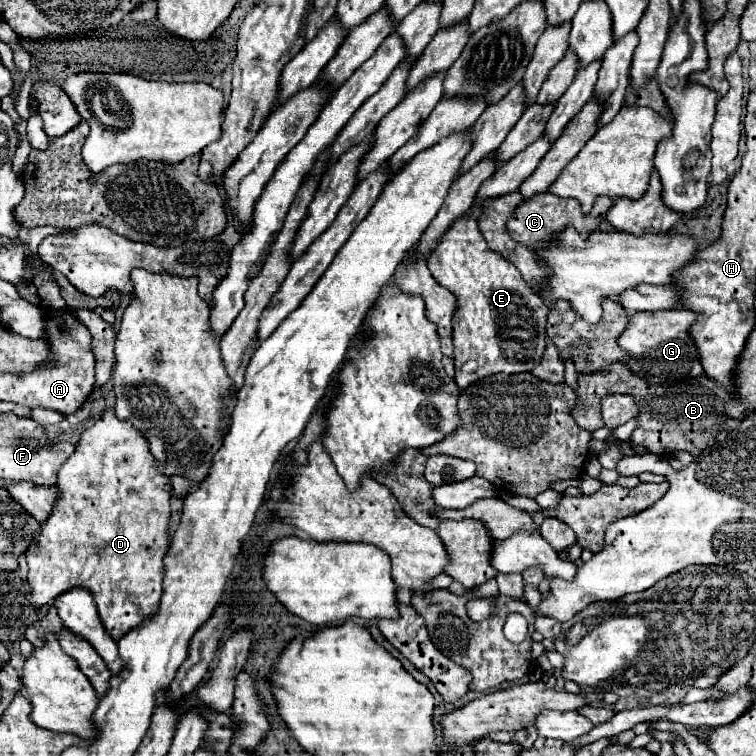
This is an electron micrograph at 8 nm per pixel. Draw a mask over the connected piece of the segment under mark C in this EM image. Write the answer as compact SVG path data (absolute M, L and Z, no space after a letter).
M543 192L543 194L537 194L529 200L523 200L515 212L511 214L511 218L507 220L507 232L509 236L513 236L513 240L525 244L525 246L537 246L537 244L545 244L555 232L561 232L561 228L565 228L567 224L573 224L577 228L577 232L583 232L585 236L595 232L603 220L603 216L607 214L609 206L613 204L611 198L607 196L599 196L595 200L595 206L589 214L583 214L581 212L581 206L577 200L573 198L559 198L551 192Z

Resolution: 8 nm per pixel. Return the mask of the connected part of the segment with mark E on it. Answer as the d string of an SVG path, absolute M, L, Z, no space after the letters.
M459 216L453 222L453 228L449 228L449 234L445 234L445 240L441 240L441 248L437 248L433 256L429 256L427 268L431 270L431 276L443 288L453 292L457 298L457 310L453 318L453 344L455 344L453 360L455 360L455 382L461 390L491 374L497 372L517 374L533 370L539 364L541 354L545 352L547 346L545 320L549 308L523 280L521 272L509 260L489 250L485 238L477 228L477 220L465 220L465 216Z

